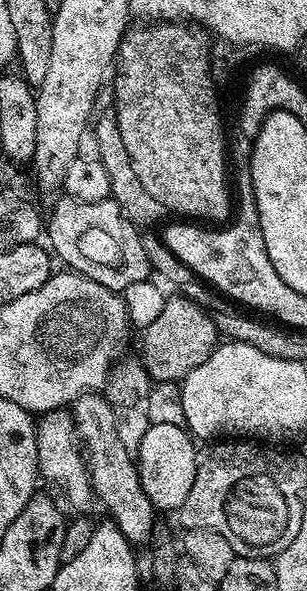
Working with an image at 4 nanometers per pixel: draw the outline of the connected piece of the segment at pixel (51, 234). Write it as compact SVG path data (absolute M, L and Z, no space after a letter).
M62 197L50 211L44 223L48 247L55 256L63 259L67 268L79 271L100 285L119 293L136 281L151 278L152 270L142 244L143 236L114 198L95 203L78 203Z

